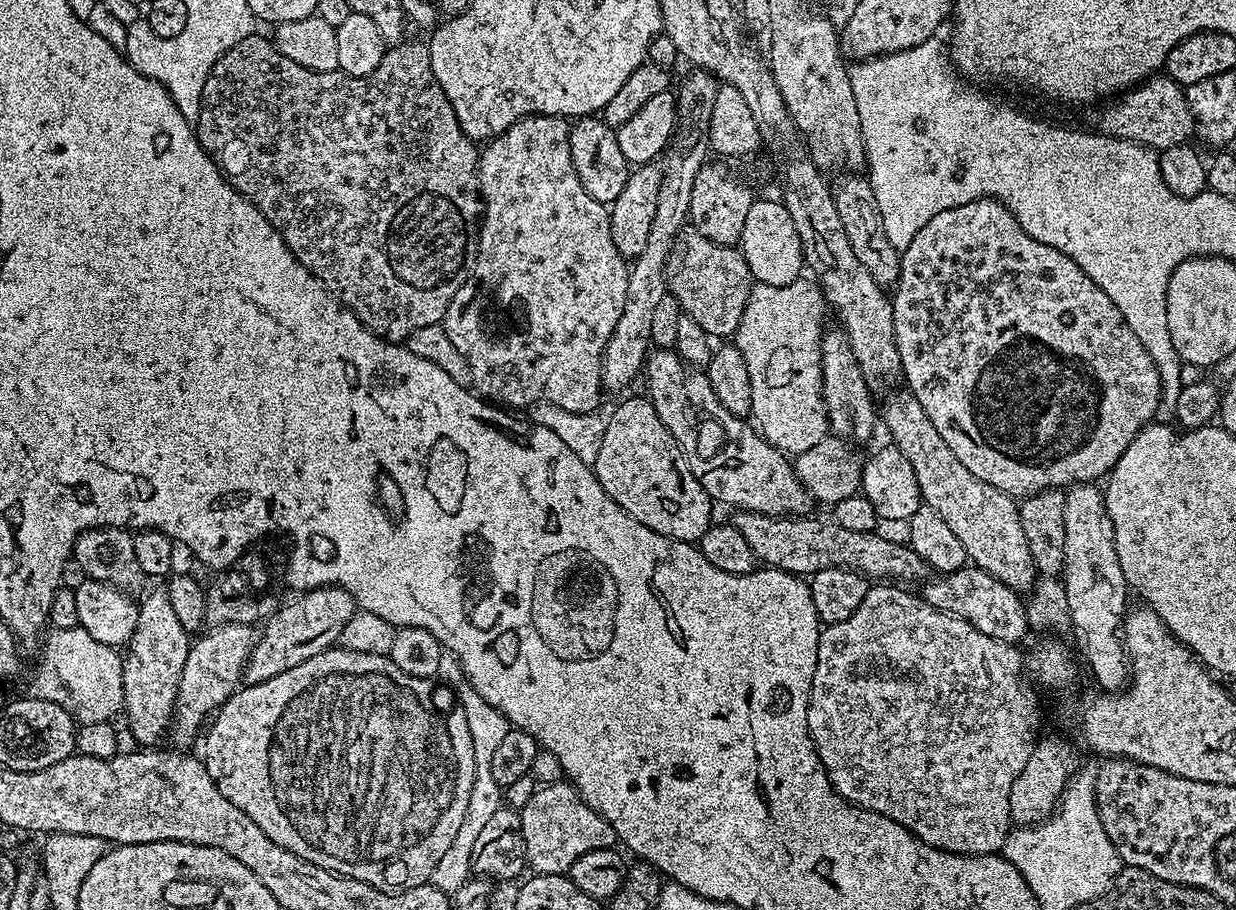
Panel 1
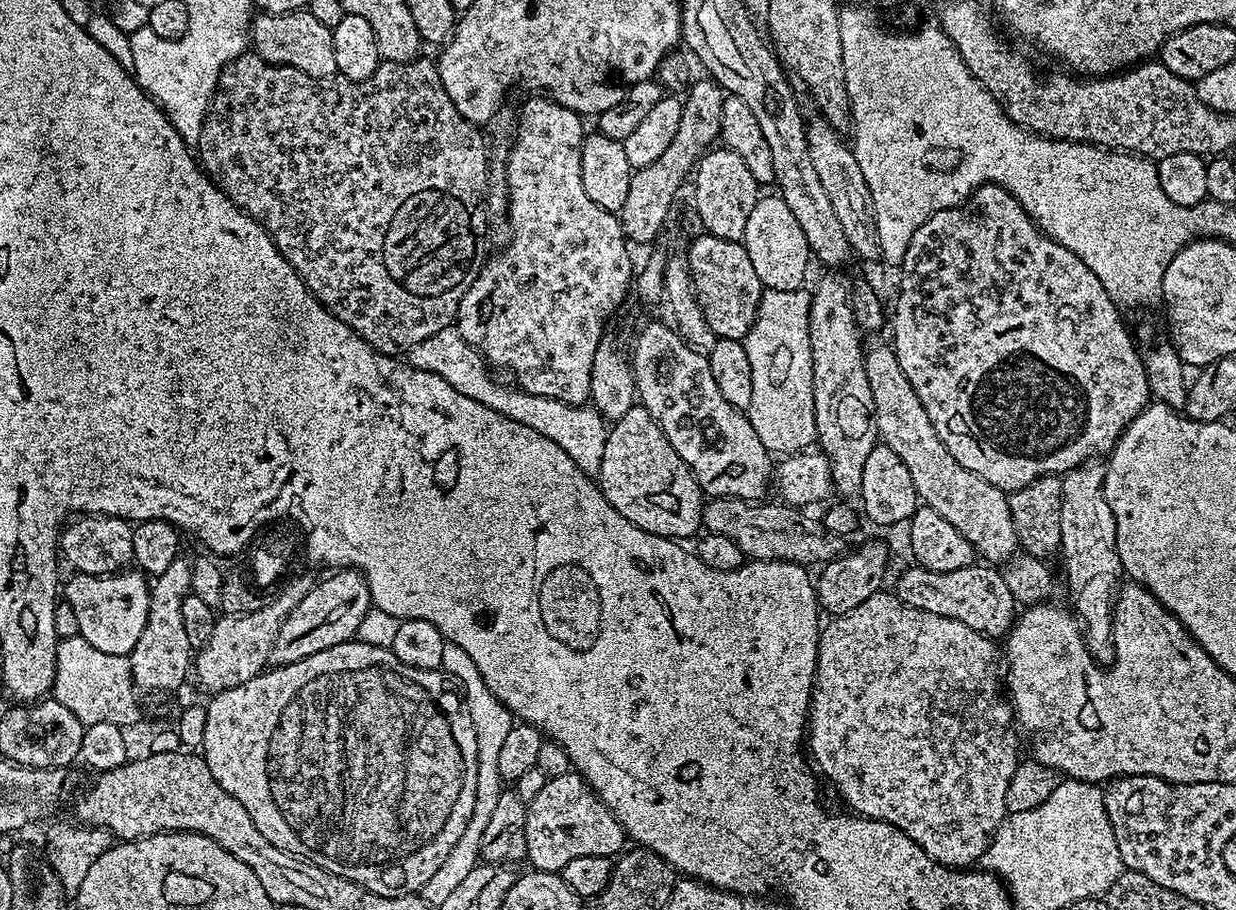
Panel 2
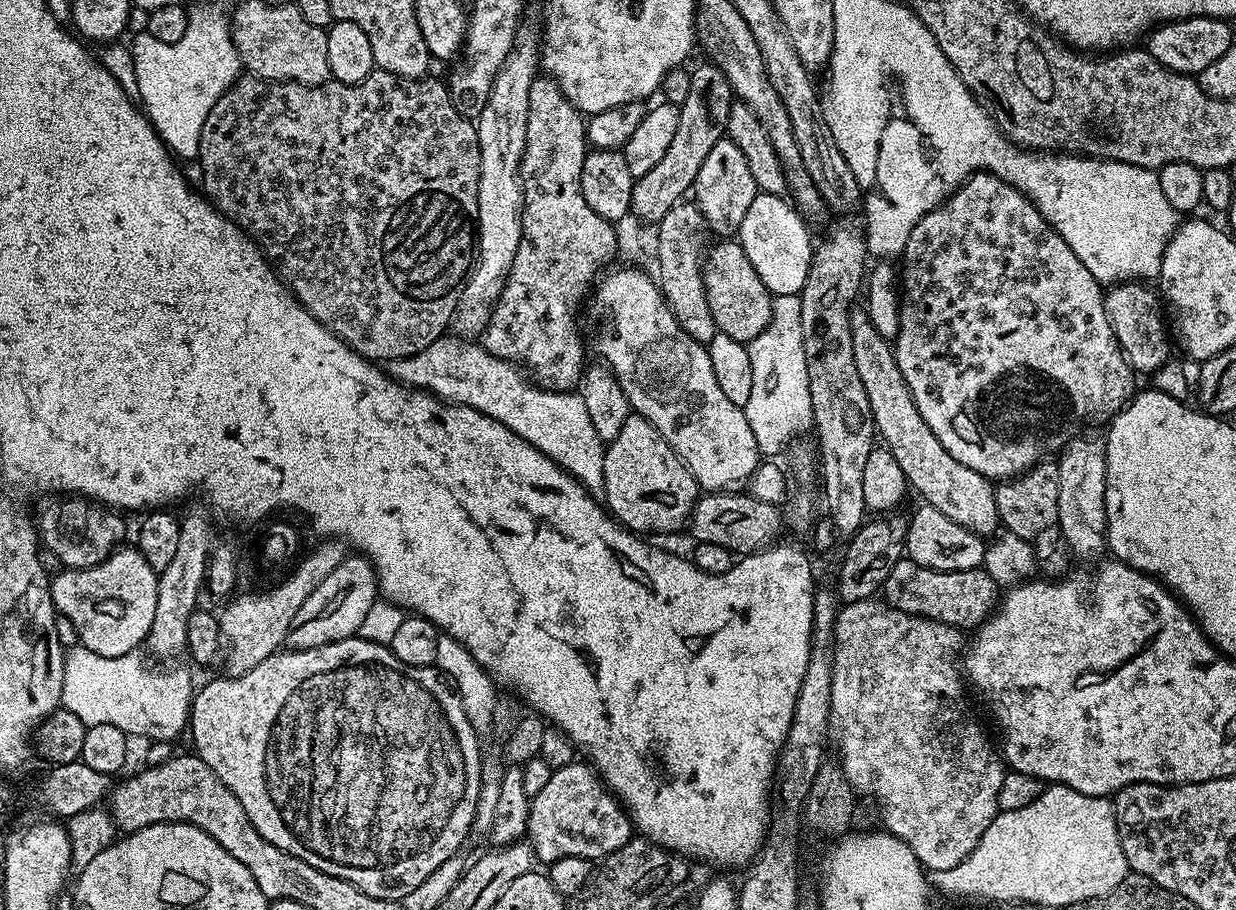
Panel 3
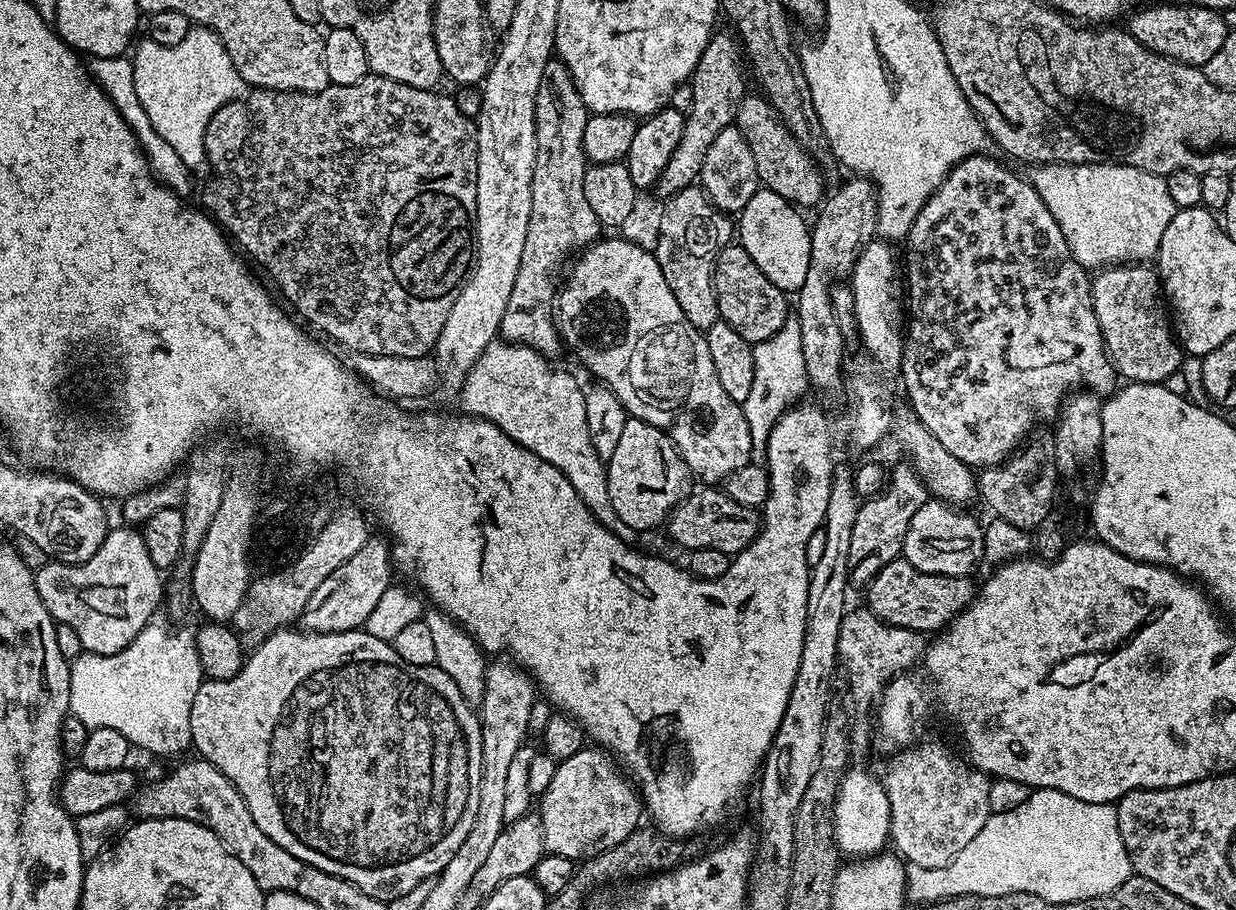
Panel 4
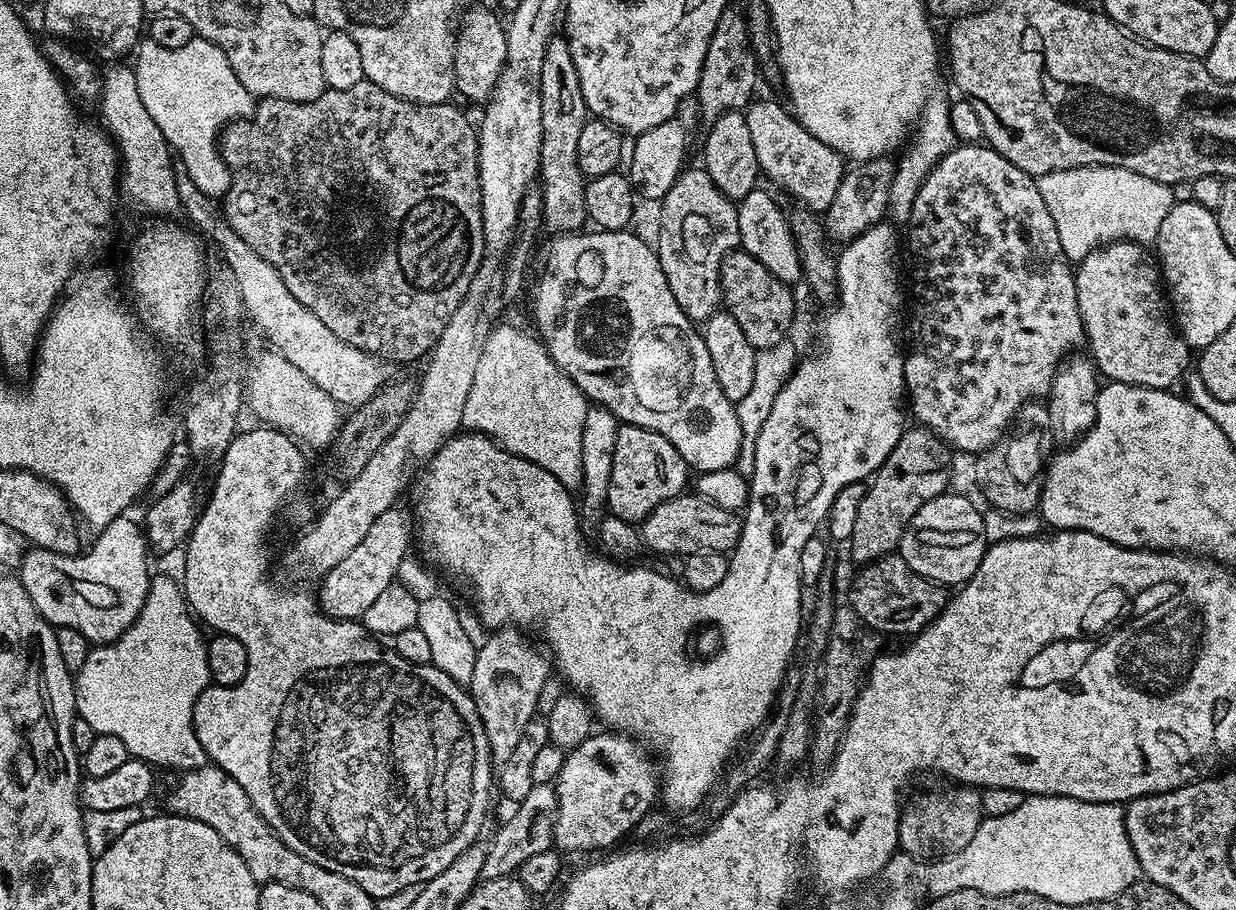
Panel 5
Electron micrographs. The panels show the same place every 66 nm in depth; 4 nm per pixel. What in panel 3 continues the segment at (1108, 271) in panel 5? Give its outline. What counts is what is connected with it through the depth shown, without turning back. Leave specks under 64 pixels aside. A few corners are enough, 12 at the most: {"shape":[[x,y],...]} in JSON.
{"shape":[[1109,287],[1110,326],[1133,373],[1168,363],[1170,328],[1155,287]]}

